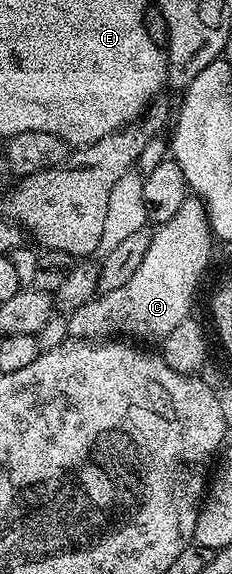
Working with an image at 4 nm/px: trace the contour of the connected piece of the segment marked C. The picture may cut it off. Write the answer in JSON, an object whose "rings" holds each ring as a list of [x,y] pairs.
{"rings":[[[188,195],[177,215],[154,230],[149,251],[145,251],[145,260],[129,278],[129,283],[117,287],[117,291],[99,293],[94,299],[86,301],[77,312],[70,314],[70,336],[75,339],[167,337],[177,323],[192,316],[191,300],[195,297],[195,288],[203,272],[208,272],[207,260],[212,242],[206,207],[198,197]]]}

